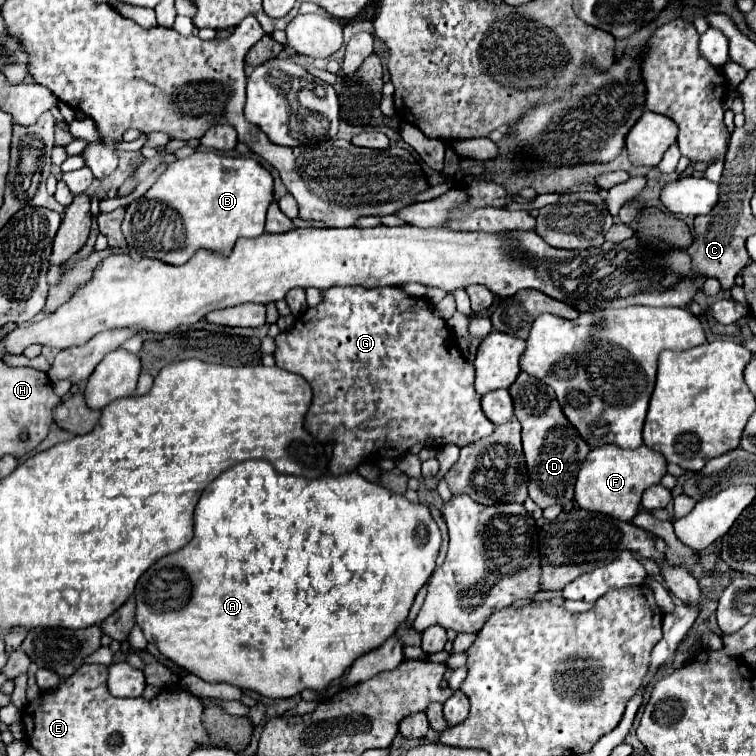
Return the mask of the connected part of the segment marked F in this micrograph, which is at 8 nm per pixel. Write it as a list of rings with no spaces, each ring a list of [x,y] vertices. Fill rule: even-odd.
[[[611,444],[597,446],[589,452],[585,462],[581,464],[575,482],[575,502],[585,510],[603,512],[617,520],[631,522],[639,510],[643,490],[657,484],[661,476],[667,472],[665,468],[667,460],[647,446],[639,446],[637,450],[623,450]]]

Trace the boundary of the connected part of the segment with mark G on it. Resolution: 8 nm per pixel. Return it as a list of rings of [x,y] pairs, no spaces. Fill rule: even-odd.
[[[349,286],[349,288],[329,288],[323,292],[323,302],[315,308],[307,308],[288,332],[281,332],[275,338],[275,352],[273,358],[277,362],[277,366],[281,366],[283,370],[289,370],[293,374],[303,376],[311,390],[313,390],[313,400],[309,404],[307,416],[305,416],[305,430],[315,436],[321,444],[329,444],[333,446],[333,460],[331,460],[331,474],[339,474],[339,472],[351,472],[357,470],[357,466],[371,456],[377,458],[393,458],[399,460],[411,446],[415,444],[425,444],[425,446],[433,446],[433,448],[441,448],[445,444],[457,444],[457,446],[465,446],[469,442],[481,440],[485,436],[489,436],[495,428],[495,424],[491,420],[487,420],[481,412],[481,394],[477,394],[477,390],[473,388],[473,374],[475,368],[463,358],[455,336],[449,332],[447,324],[433,314],[431,304],[425,298],[411,298],[405,296],[405,292],[401,292],[399,288],[361,288],[361,286]]]

